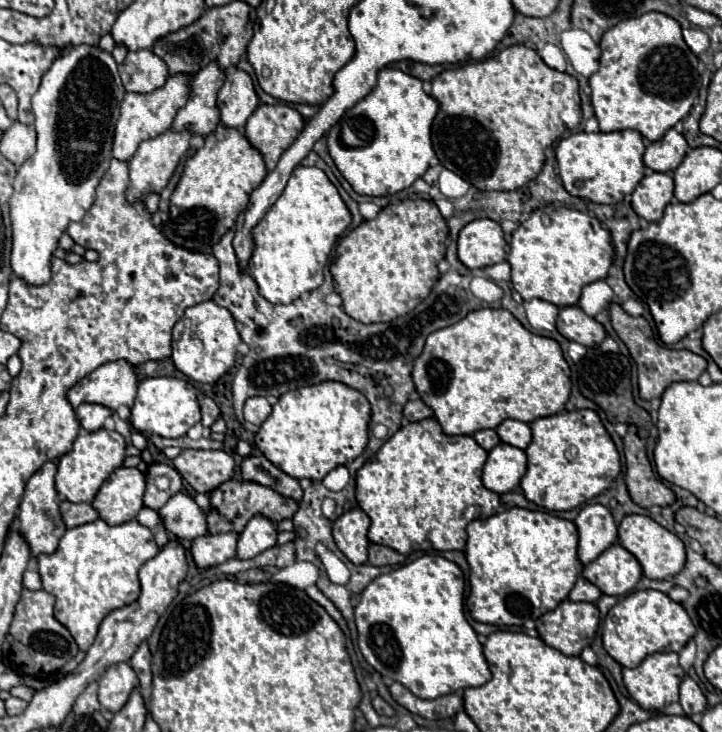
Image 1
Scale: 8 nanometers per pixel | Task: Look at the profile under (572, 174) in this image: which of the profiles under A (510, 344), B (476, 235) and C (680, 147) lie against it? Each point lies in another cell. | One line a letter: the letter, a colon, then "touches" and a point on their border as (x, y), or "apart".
A: apart
B: apart
C: touches (643, 156)

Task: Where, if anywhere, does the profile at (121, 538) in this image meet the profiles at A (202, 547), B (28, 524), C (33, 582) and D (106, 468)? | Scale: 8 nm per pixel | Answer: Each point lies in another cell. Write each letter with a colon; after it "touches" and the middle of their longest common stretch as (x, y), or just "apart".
A: apart
B: touches (55, 548)
C: touches (39, 573)
D: apart

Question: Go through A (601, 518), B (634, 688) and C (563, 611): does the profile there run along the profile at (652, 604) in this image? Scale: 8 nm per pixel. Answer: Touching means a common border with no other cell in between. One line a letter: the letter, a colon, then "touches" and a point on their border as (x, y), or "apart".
A: apart
B: touches (647, 656)
C: touches (599, 624)

